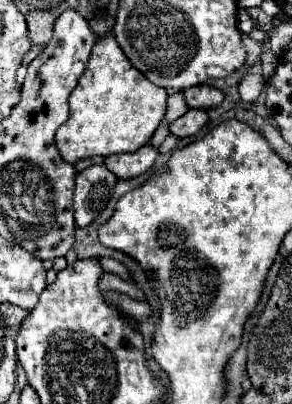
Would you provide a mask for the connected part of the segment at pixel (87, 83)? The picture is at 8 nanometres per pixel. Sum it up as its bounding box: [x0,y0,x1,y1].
[55,31,167,163]

